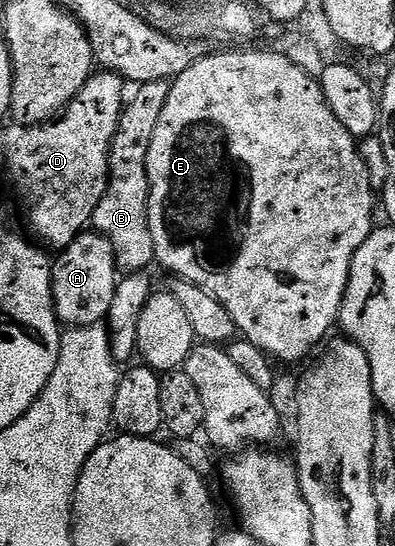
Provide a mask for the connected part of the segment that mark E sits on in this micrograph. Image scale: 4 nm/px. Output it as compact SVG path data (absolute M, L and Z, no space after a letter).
M280 51L275 52L217 52L206 54L201 59L196 60L187 70L183 70L183 74L179 74L177 79L169 84L169 93L167 94L167 106L163 106L163 114L159 114L159 123L155 125L155 134L151 137L151 150L147 150L147 178L149 179L149 225L151 226L151 242L155 246L155 260L158 265L162 264L167 271L178 280L186 280L195 286L199 286L199 290L203 290L207 294L211 294L211 298L215 298L220 304L227 308L227 314L231 314L231 318L235 318L235 326L238 333L244 339L251 341L260 352L272 358L274 361L282 360L285 364L293 364L296 360L301 360L332 328L338 323L341 314L341 303L345 297L347 290L347 282L349 281L349 271L351 270L351 262L355 258L355 250L359 250L359 246L363 246L363 242L367 242L367 238L373 233L375 221L373 221L373 200L375 204L375 191L368 182L367 170L363 168L362 162L359 160L357 153L358 141L347 130L343 130L343 122L339 122L339 118L335 118L335 114L331 110L331 106L327 106L327 102L323 98L323 90L320 83L316 79L309 77L295 64L289 61Z

